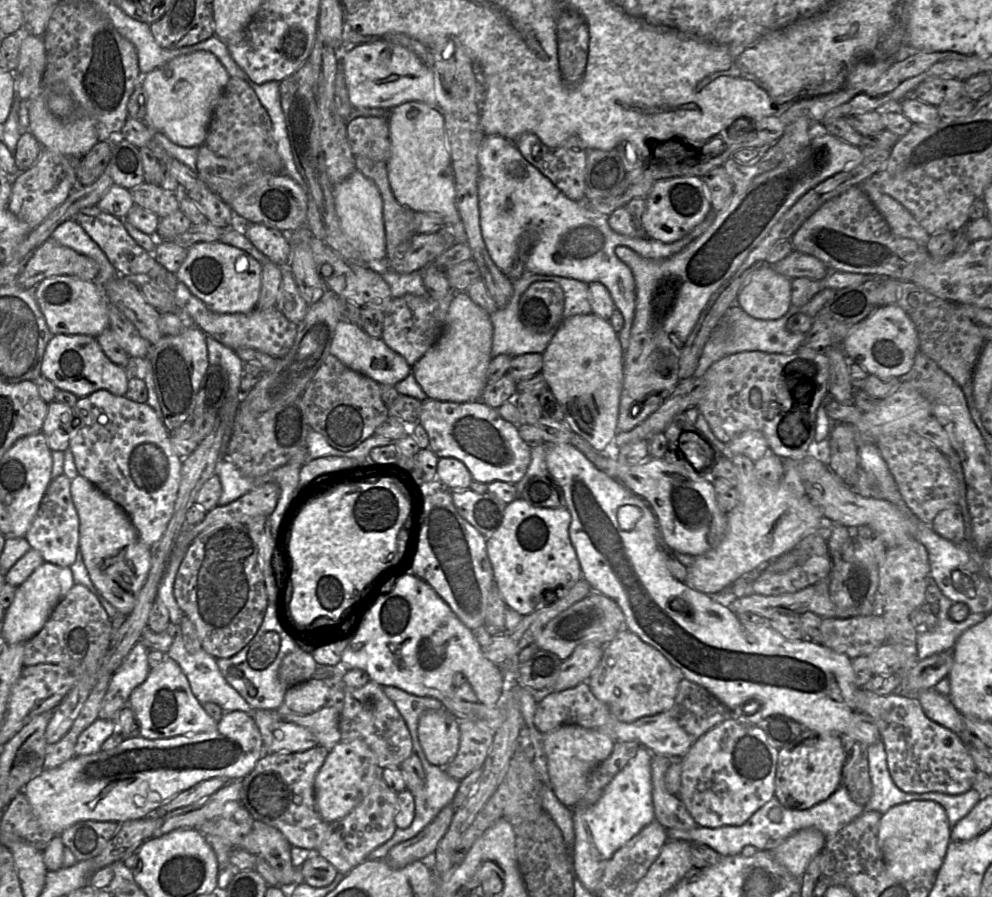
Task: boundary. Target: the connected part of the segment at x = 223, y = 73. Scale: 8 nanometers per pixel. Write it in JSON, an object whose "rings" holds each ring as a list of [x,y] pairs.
{"rings":[[[199,50],[173,58],[142,75],[146,94],[144,122],[179,146],[200,147],[205,143],[214,108],[229,78],[225,67],[209,51]]]}

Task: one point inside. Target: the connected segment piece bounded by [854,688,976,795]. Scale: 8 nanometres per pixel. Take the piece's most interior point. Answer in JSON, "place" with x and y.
{"place":[922,756]}

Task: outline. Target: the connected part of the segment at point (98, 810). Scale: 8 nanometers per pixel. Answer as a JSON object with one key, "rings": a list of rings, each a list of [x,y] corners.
{"rings":[[[234,711],[225,712],[222,719],[218,722],[217,729],[212,732],[200,732],[188,735],[180,735],[173,738],[167,739],[156,739],[150,740],[141,736],[133,737],[124,740],[116,748],[109,751],[99,751],[98,753],[91,755],[74,756],[62,765],[43,770],[38,776],[32,778],[25,786],[24,793],[33,809],[33,812],[39,822],[44,826],[44,828],[52,831],[55,835],[60,835],[65,829],[71,825],[86,820],[93,820],[99,822],[115,822],[124,823],[130,820],[141,819],[154,814],[155,811],[162,806],[165,802],[169,801],[177,794],[190,789],[199,782],[216,778],[216,777],[226,777],[229,780],[242,780],[246,775],[248,775],[257,764],[258,760],[263,756],[263,740],[261,733],[255,724],[252,717],[244,712]]]}

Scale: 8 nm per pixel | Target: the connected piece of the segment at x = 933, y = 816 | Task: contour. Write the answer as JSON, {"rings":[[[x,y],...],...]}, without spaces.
{"rings":[[[911,801],[891,807],[880,820],[878,843],[883,853],[887,870],[898,879],[909,880],[925,872],[937,872],[947,853],[951,827],[944,808],[933,801]]]}

